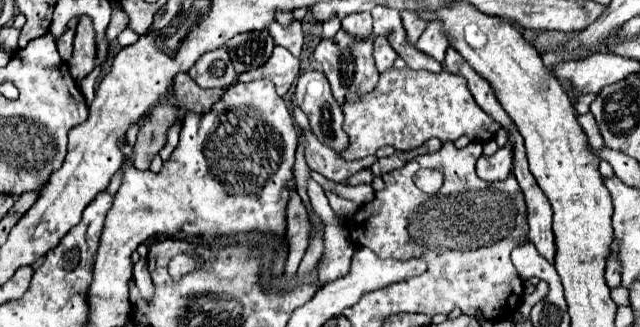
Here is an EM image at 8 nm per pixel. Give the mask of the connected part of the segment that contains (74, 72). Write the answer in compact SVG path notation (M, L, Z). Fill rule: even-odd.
M87 16L79 18L75 42L73 42L73 58L69 60L69 72L79 82L93 70L95 60L95 32L93 24L89 24Z

